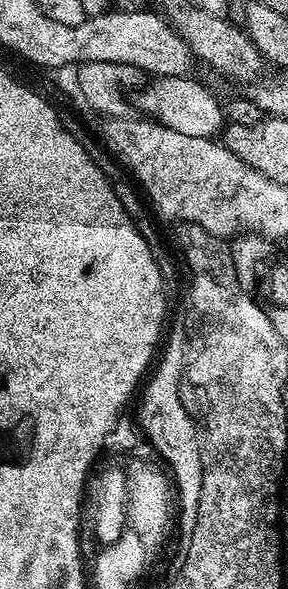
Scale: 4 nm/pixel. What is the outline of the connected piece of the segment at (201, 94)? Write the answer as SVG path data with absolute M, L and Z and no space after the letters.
M165 75L152 78L148 87L143 87L133 95L133 103L143 110L147 119L160 123L162 127L177 129L177 133L185 133L189 137L205 137L215 139L225 127L225 107L218 103L214 95L192 77Z

